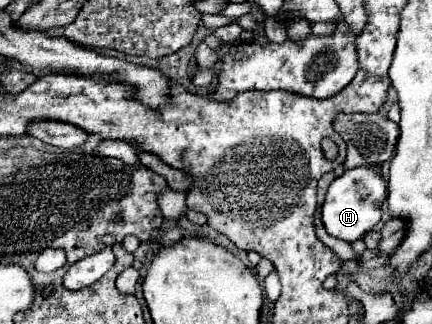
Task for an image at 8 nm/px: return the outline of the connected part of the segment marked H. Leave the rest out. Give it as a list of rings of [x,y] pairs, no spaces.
[[[366,165],[344,171],[344,175],[332,181],[326,193],[326,201],[322,205],[322,223],[332,237],[354,243],[380,221],[384,199],[386,199],[386,183],[382,175],[368,169]]]

